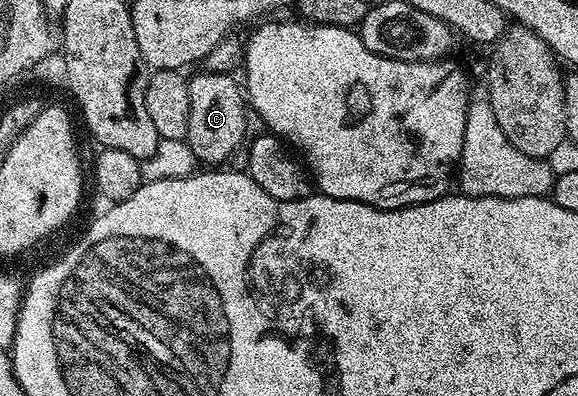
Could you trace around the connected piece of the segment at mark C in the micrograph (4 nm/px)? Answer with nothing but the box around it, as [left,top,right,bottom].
[186,70,249,168]

